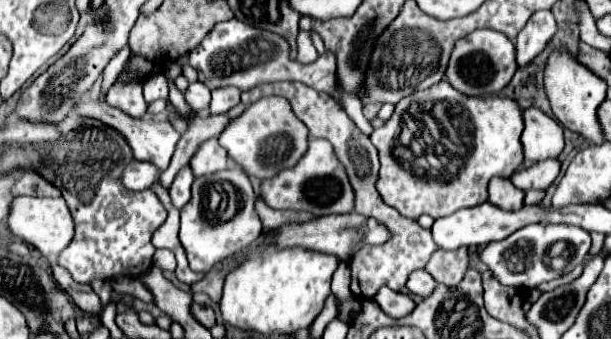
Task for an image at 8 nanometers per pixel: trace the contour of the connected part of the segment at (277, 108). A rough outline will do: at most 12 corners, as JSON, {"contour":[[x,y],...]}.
{"contour":[[263,97],[219,143],[271,179],[305,155],[307,127],[285,97]]}

